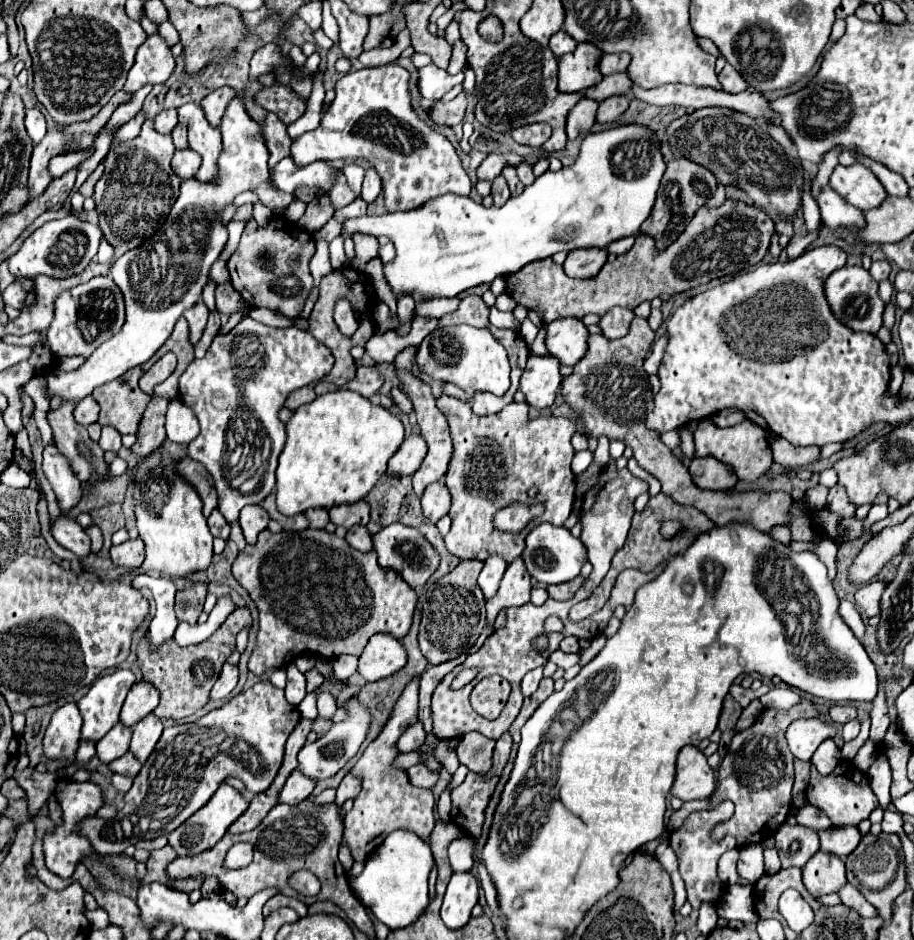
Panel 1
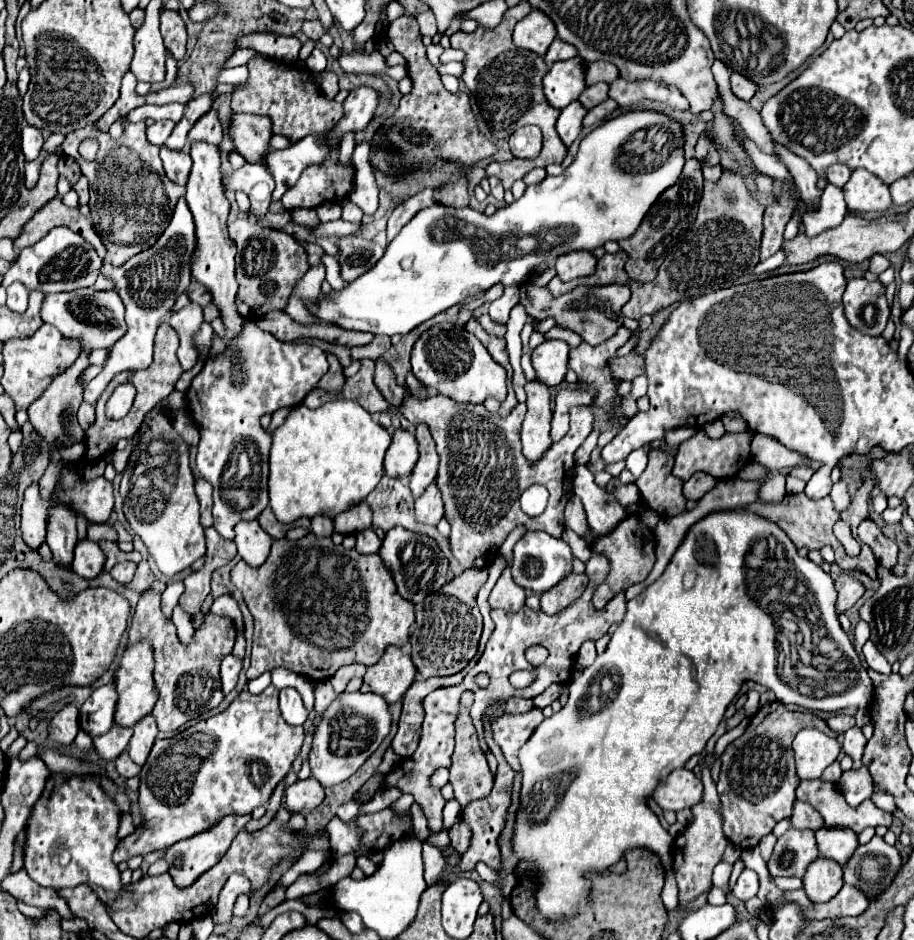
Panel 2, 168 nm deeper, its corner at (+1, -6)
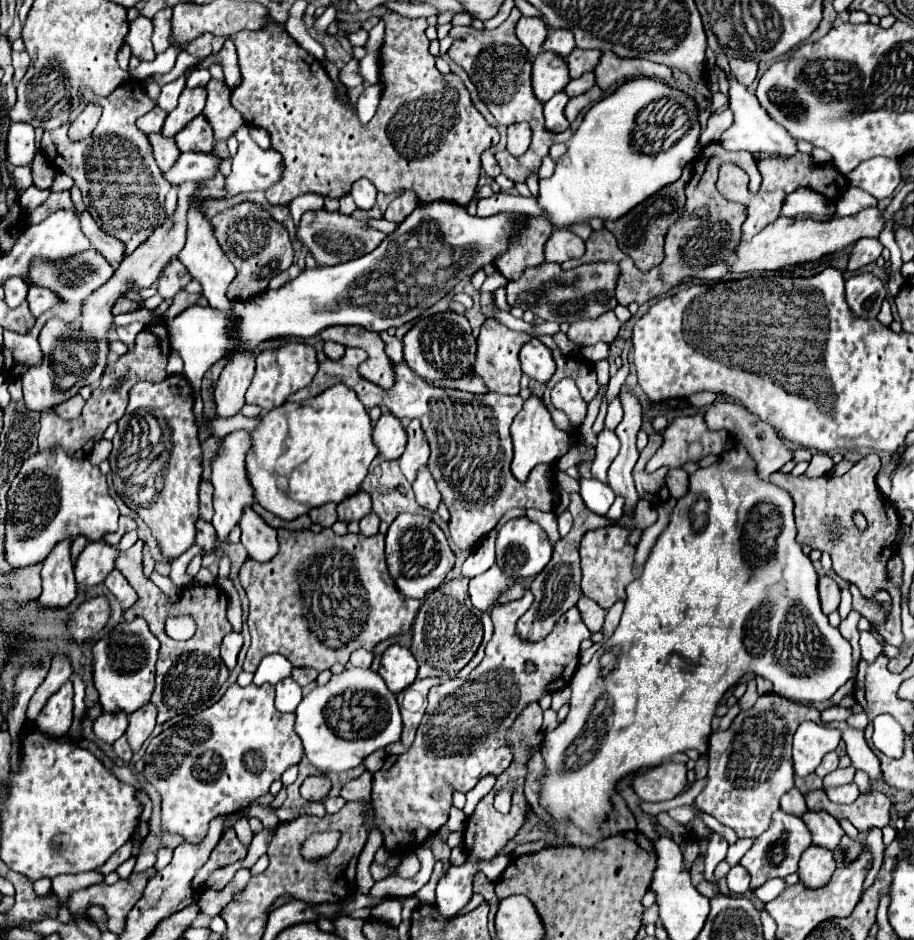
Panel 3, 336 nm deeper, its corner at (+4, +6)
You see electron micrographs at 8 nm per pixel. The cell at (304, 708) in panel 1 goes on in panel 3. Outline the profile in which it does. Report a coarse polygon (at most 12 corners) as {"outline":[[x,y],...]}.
{"outline":[[279,653],[267,655],[253,683],[275,685],[291,677],[291,661]]}

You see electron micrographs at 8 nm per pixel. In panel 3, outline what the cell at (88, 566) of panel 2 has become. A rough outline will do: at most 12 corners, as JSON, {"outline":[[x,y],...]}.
{"outline":[[89,541],[75,561],[77,583],[97,585],[117,549]]}

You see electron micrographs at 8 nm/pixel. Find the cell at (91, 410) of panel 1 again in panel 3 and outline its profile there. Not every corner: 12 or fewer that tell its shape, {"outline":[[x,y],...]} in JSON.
{"outline":[[81,395],[53,411],[63,419],[77,419],[85,399]]}

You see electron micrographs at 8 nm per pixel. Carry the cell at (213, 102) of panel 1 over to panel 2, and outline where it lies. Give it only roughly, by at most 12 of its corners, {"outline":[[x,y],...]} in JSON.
{"outline":[[212,109],[188,133],[188,147],[198,141],[220,145],[222,125]]}

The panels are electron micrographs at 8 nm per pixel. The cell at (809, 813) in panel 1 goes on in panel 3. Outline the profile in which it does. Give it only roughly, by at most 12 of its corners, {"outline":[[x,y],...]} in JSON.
{"outline":[[799,789],[781,797],[785,813],[801,817],[807,811],[805,797]]}

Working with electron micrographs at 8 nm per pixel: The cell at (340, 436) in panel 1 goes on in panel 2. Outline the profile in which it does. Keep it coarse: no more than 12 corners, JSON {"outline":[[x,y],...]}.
{"outline":[[356,401],[272,433],[276,519],[336,517],[384,475],[390,433]]}

